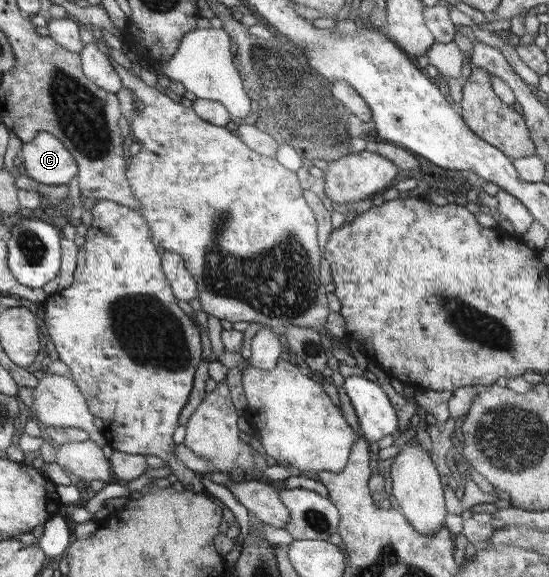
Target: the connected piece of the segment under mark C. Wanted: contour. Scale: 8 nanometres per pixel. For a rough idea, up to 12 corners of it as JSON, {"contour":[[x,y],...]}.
{"contour":[[39,133],[22,145],[23,172],[66,185],[79,163],[59,137]]}

